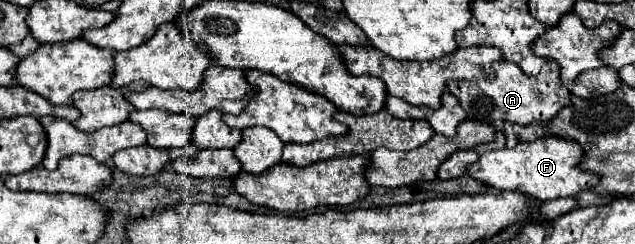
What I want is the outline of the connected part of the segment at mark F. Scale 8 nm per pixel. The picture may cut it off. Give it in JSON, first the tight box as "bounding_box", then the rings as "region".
{"bounding_box":[467,138,597,202],"region":[[[541,138],[535,142],[519,142],[515,148],[501,148],[485,152],[475,164],[467,168],[467,176],[487,184],[495,190],[521,192],[537,202],[555,200],[561,196],[573,196],[579,190],[593,188],[597,178],[583,172],[577,164],[583,158],[583,148],[573,140]]]}

